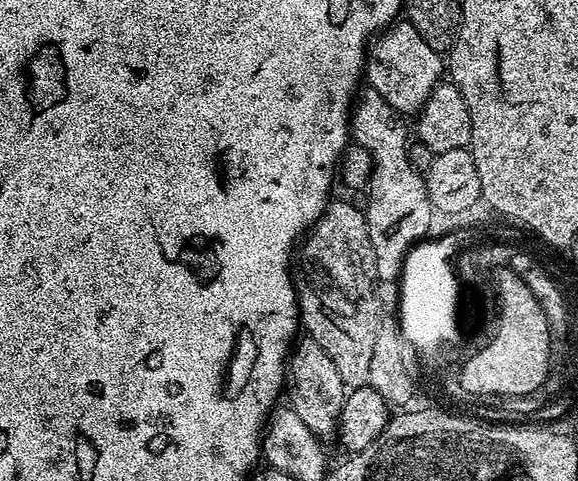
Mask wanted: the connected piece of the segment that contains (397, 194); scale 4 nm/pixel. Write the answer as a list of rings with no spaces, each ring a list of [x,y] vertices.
[[[372,89],[362,90],[356,96],[351,108],[349,130],[352,142],[367,149],[367,153],[371,153],[373,162],[373,176],[369,179],[367,188],[369,200],[363,203],[363,210],[367,221],[367,233],[371,233],[371,249],[375,249],[377,273],[382,284],[389,283],[392,279],[393,282],[400,280],[409,251],[430,234],[429,226],[433,223],[433,217],[435,218],[435,210],[429,203],[424,174],[415,170],[408,159],[411,131],[410,128],[409,131],[405,128],[405,123],[407,123],[406,116],[391,109],[391,105],[387,105],[387,101],[383,101],[383,97],[379,97],[379,93],[375,93]]]

